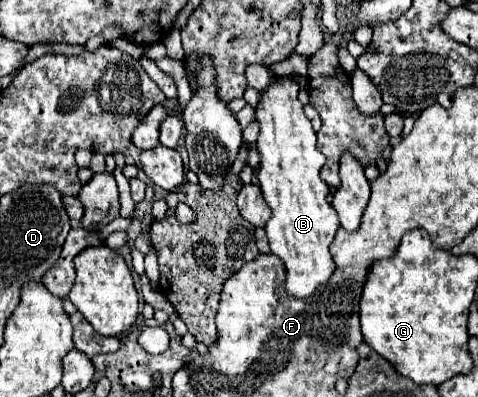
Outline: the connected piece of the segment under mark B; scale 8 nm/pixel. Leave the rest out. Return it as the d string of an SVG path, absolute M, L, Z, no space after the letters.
M276 81L262 93L256 107L260 135L256 147L260 151L258 183L266 203L272 209L272 219L266 223L270 249L286 265L284 287L290 297L312 297L318 287L330 281L336 265L330 255L330 245L340 227L336 209L328 203L330 187L320 177L320 167L326 157L316 149L316 133L298 101L298 85L294 81Z

